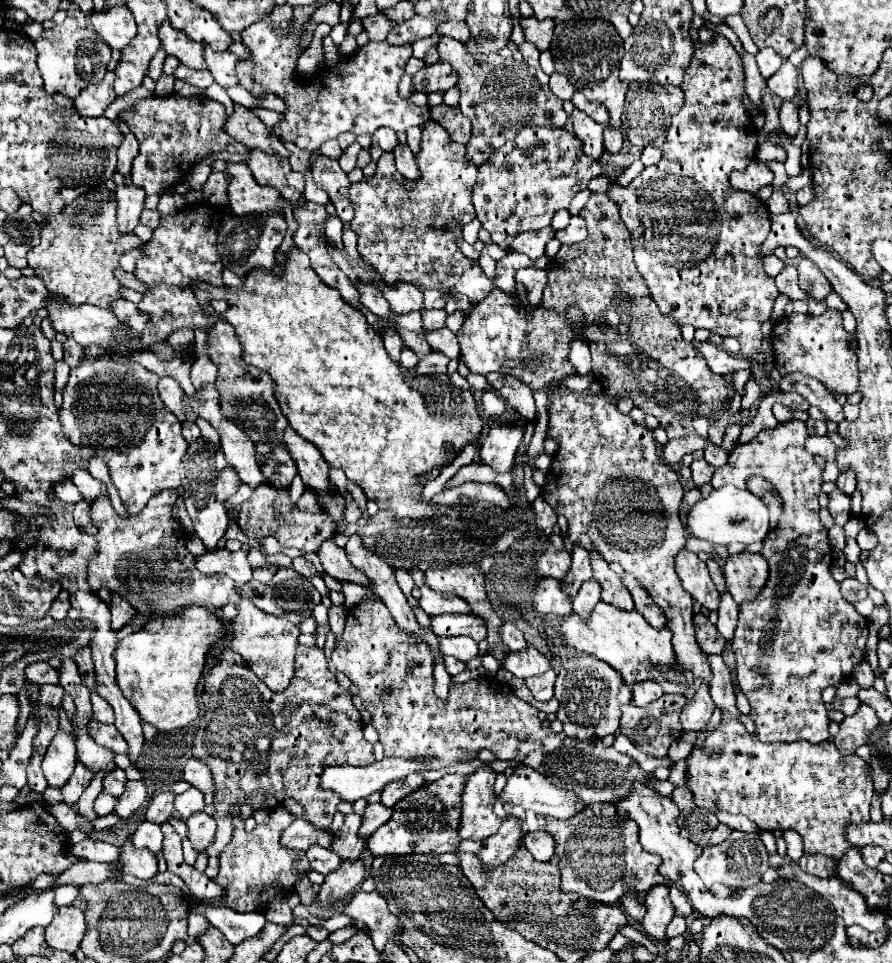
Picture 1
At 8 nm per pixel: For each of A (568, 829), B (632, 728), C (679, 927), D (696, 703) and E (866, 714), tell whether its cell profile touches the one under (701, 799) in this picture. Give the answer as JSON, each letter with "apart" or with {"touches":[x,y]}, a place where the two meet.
{"A":"apart","B":"apart","C":"apart","D":{"touches":[711,696]},"E":{"touches":[839,751]}}

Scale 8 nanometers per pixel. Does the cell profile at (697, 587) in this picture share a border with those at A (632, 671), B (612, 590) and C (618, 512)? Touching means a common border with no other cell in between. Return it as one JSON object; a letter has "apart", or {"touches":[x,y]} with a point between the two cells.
{"A":"apart","B":"apart","C":{"touches":[679,576]}}

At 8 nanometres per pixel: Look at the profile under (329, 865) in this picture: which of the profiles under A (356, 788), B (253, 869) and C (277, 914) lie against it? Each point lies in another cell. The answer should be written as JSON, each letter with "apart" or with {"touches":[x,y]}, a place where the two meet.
{"A":"apart","B":{"touches":[307,859]},"C":"apart"}

